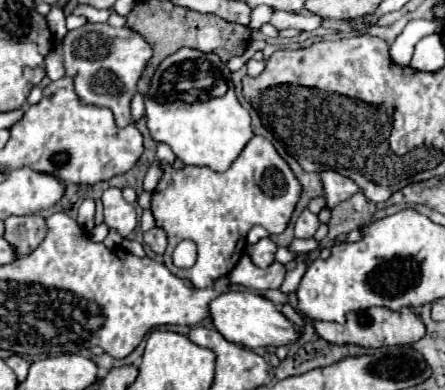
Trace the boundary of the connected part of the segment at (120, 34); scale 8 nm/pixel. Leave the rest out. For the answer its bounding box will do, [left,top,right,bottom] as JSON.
[62,23,152,127]

